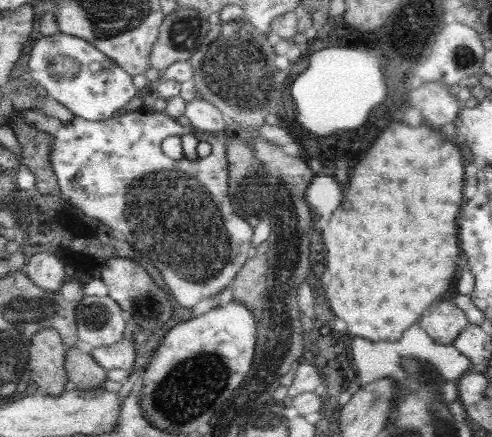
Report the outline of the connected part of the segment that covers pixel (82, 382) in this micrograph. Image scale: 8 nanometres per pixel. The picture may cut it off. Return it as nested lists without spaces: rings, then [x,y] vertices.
[[[76,346],[65,351],[64,363],[67,378],[77,388],[96,388],[105,382],[107,370],[102,368],[95,358]]]

